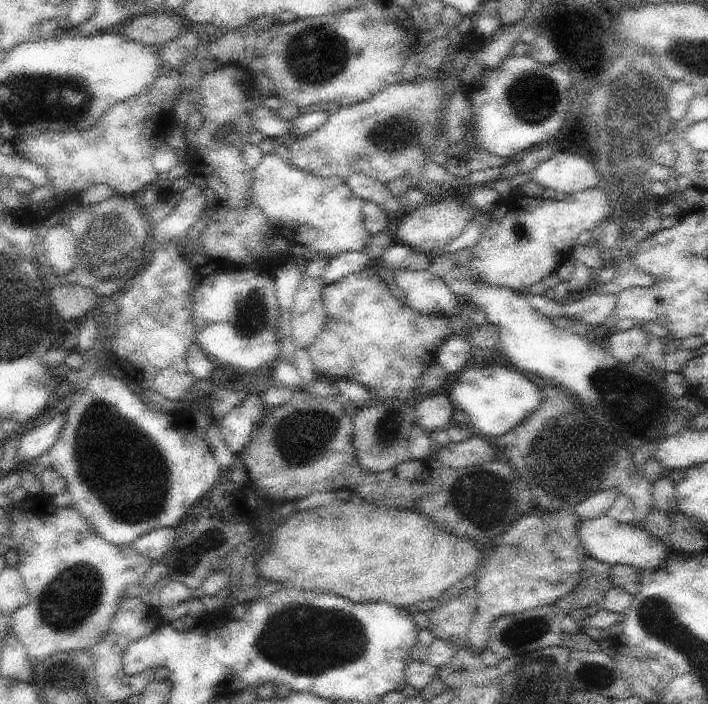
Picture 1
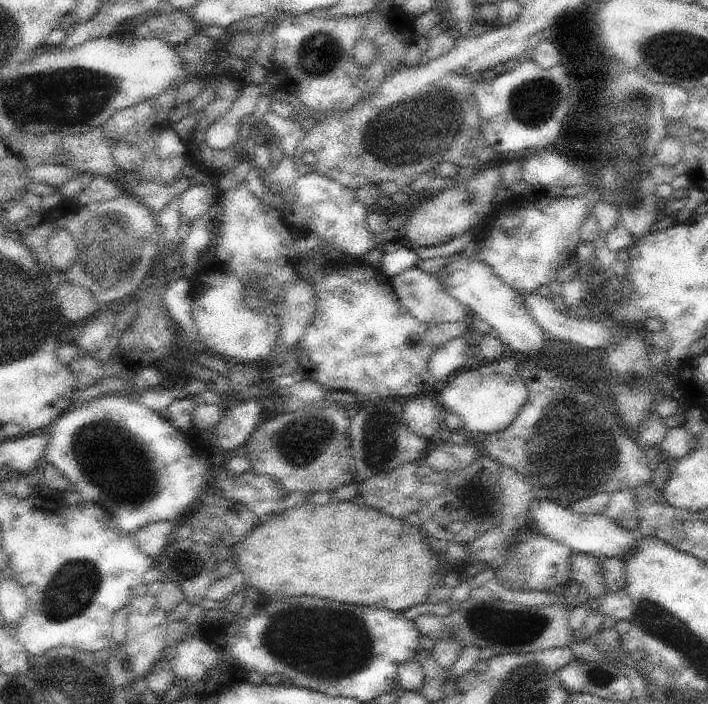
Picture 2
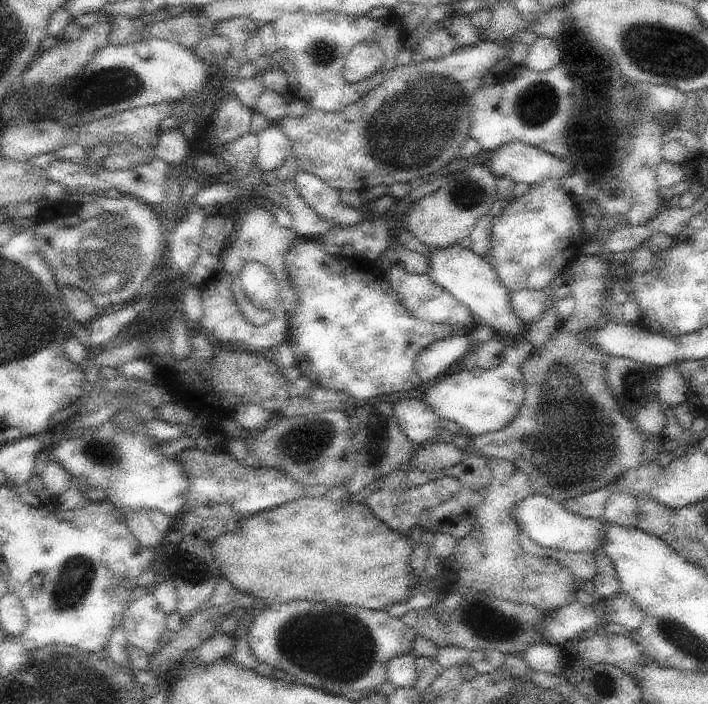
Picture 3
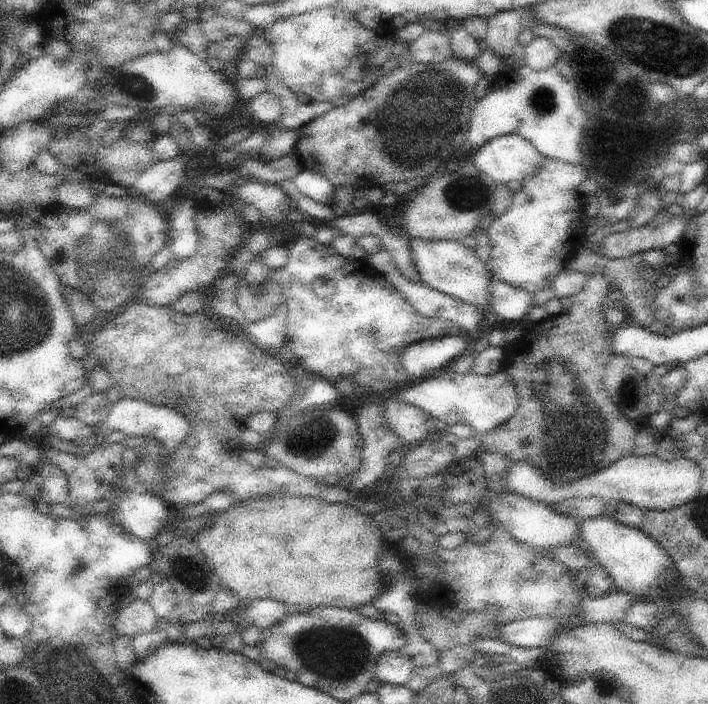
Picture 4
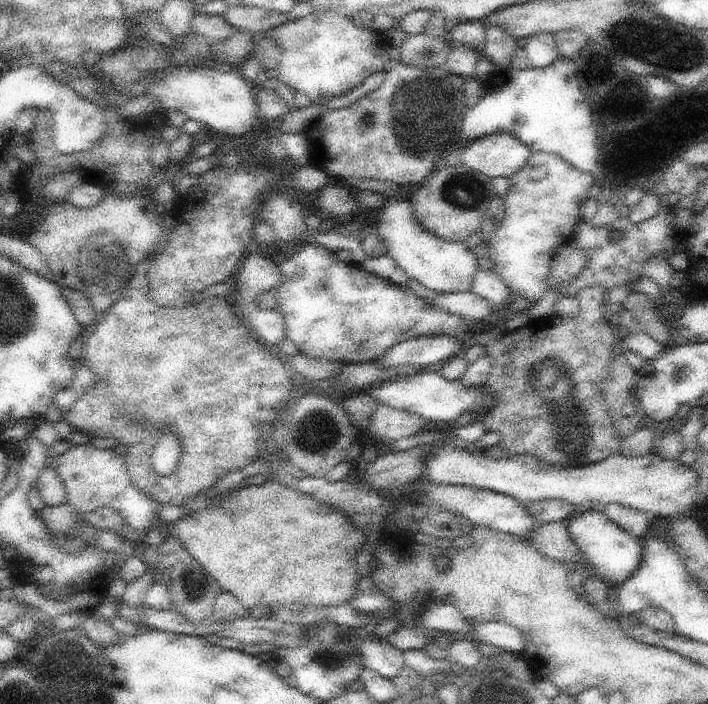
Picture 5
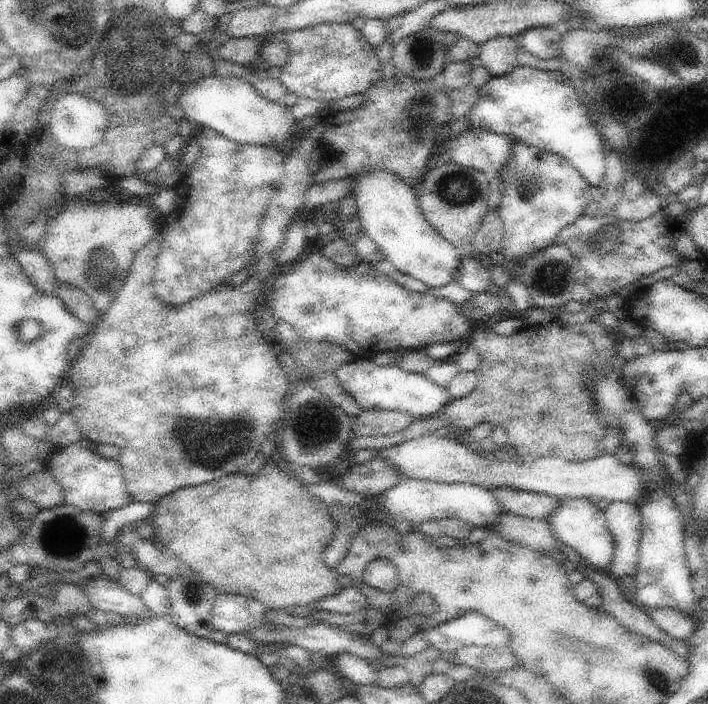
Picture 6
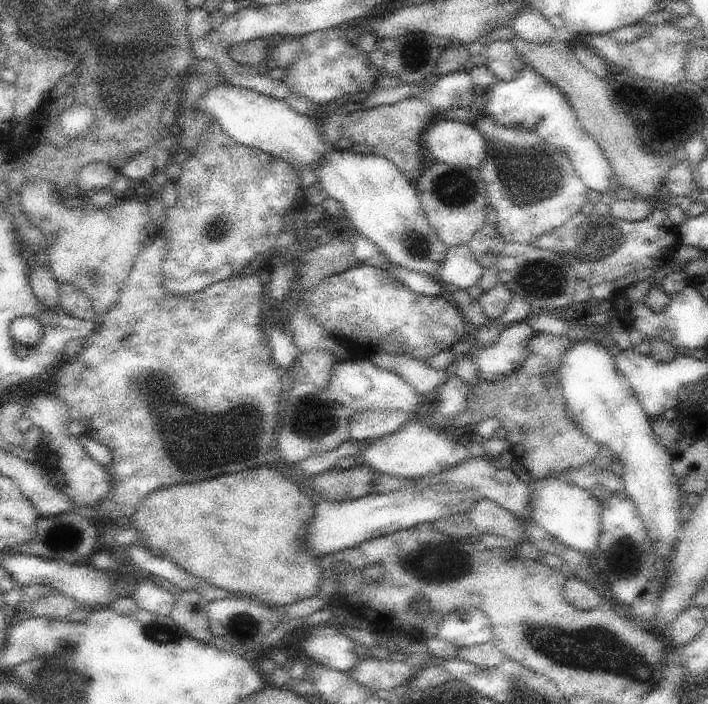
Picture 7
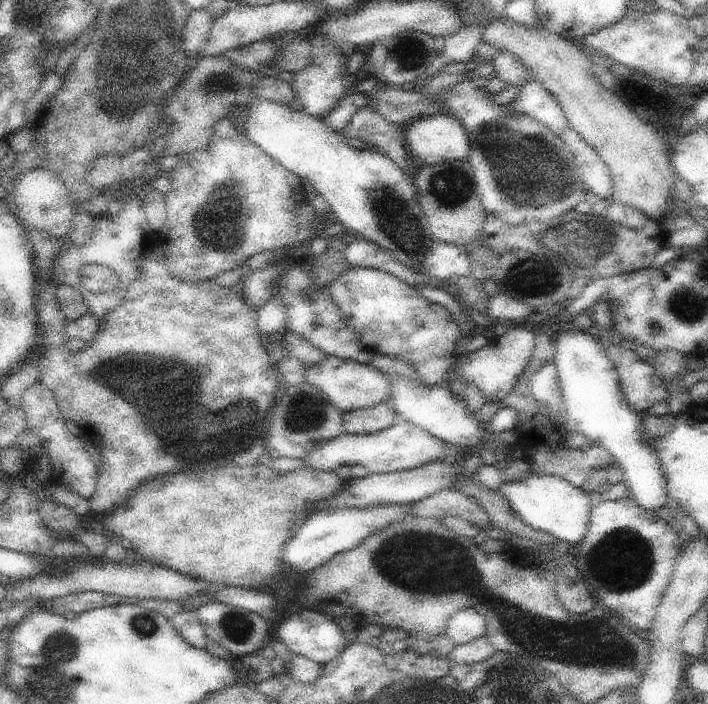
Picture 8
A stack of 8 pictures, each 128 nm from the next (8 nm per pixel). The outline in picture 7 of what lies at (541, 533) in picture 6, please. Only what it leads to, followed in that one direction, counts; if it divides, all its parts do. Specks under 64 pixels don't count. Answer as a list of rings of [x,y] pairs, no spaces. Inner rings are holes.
[[[481,498],[464,515],[478,529],[478,534],[499,534],[516,545],[524,541],[524,533],[519,521],[521,518],[493,500]]]

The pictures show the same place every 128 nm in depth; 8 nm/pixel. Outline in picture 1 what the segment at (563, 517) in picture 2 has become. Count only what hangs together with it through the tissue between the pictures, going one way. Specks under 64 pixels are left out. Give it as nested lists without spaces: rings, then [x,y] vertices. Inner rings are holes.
[[[608,514],[581,520],[577,526],[577,533],[587,556],[604,561],[610,566],[625,564],[632,565],[638,570],[657,569],[664,566],[666,558],[669,557],[669,552],[672,551],[669,545],[648,534],[638,524],[633,525],[615,521]]]

